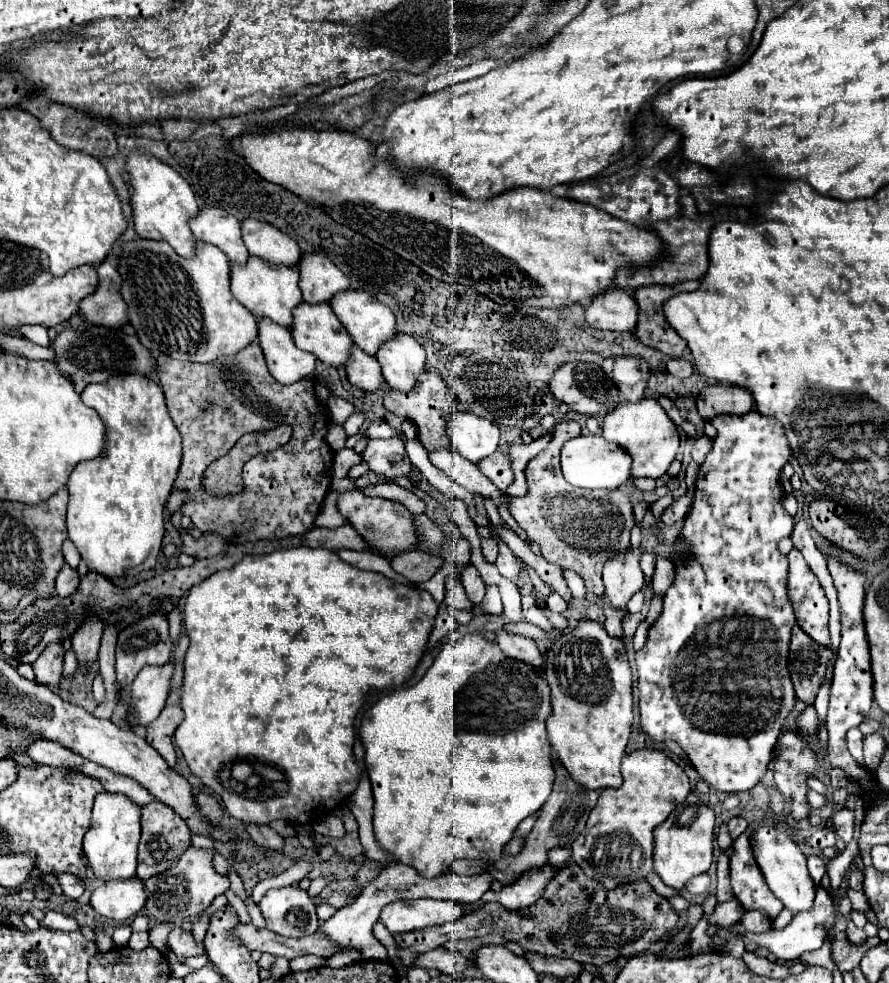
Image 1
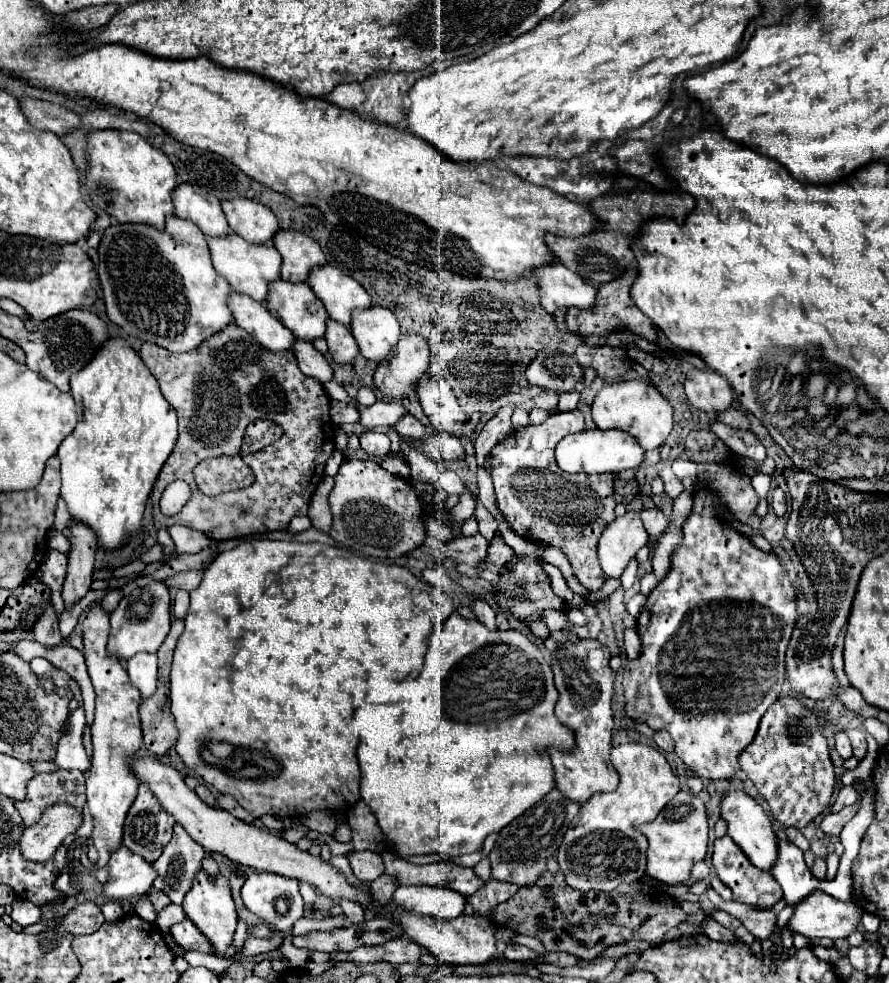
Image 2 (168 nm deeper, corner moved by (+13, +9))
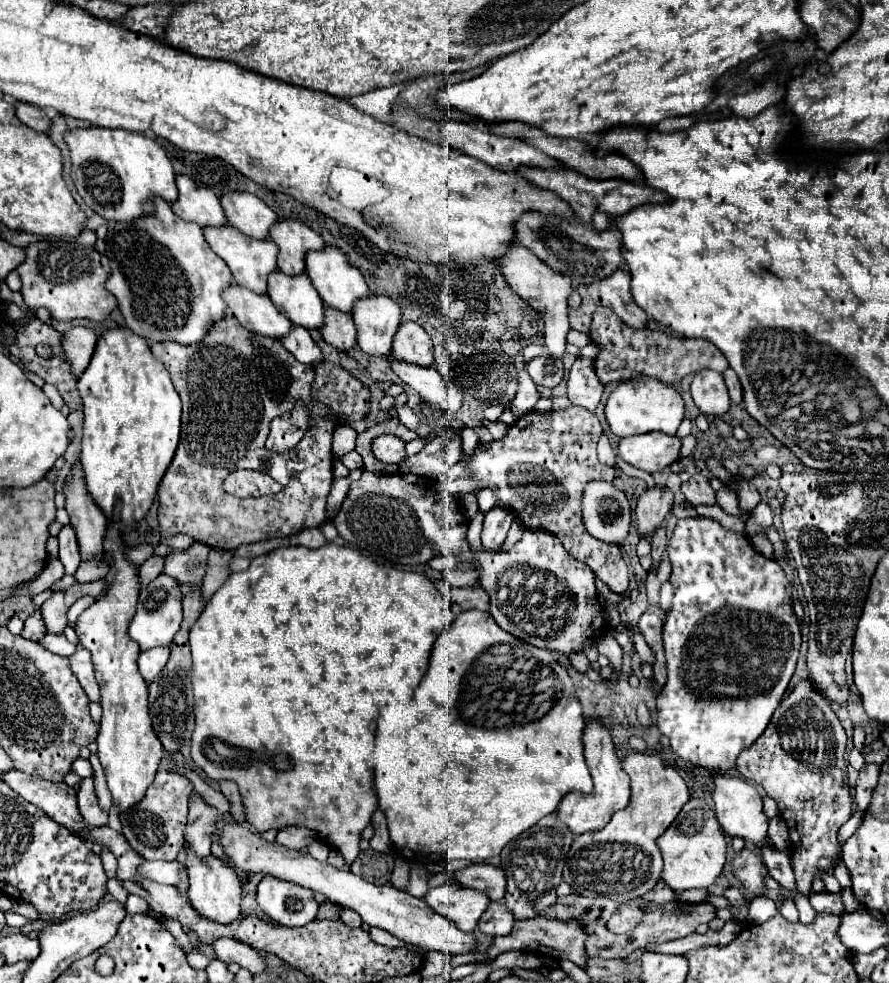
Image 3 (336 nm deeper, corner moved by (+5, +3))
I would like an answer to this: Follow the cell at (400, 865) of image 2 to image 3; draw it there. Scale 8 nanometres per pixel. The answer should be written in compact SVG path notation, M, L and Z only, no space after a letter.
M475 863L453 873L453 883L485 893L491 901L503 901L505 895L505 873L499 867Z

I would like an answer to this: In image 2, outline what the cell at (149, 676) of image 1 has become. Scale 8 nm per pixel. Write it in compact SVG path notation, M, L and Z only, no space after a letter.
M137 653L127 661L127 673L131 683L141 691L141 697L149 697L157 687L157 655Z

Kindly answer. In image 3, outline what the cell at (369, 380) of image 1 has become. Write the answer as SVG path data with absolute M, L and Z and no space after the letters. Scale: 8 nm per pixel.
M325 309L325 327L321 329L323 339L339 351L349 351L357 343L357 329L349 313L337 313L337 309Z

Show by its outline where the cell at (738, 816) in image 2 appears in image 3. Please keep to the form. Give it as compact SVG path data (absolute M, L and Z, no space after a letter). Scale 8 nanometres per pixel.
M713 773L713 801L715 801L715 815L727 835L747 839L757 849L767 845L769 819L763 811L763 799L751 783L731 777L727 773Z

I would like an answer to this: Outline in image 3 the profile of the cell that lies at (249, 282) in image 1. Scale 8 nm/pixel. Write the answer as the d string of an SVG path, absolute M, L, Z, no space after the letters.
M225 225L223 229L203 229L203 233L205 233L209 247L231 269L231 275L233 275L237 285L247 287L249 291L259 293L259 295L267 293L267 277L277 269L277 255L279 255L279 249L271 239L269 241L257 241L257 239L245 237L241 231L233 229L231 225Z

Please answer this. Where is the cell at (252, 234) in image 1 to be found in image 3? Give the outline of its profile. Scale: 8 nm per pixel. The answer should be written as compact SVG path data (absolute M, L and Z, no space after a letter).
M229 193L221 197L221 205L231 227L259 241L267 239L269 229L277 223L275 211L251 193Z

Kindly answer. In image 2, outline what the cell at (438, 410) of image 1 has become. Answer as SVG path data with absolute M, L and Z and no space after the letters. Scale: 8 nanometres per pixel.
M401 333L391 359L377 365L375 385L387 399L411 397L415 383L429 371L429 343L417 333Z

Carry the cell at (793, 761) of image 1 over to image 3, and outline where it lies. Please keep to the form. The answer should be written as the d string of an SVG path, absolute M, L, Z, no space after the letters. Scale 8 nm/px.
M801 681L775 709L767 729L763 735L737 757L737 771L747 779L759 785L771 799L775 799L779 807L779 815L789 827L789 837L793 843L791 865L797 879L797 889L803 895L809 895L813 879L821 871L829 871L835 865L835 857L841 849L837 841L839 827L849 819L851 813L851 795L847 785L847 767L845 767L845 731L833 713L831 705L821 697L821 693L813 693L813 685L809 681Z

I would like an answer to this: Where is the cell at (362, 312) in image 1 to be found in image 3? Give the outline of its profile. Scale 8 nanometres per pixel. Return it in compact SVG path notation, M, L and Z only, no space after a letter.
M325 247L323 253L309 253L309 257L305 259L307 265L307 275L313 283L313 287L317 289L319 297L323 299L323 303L327 307L333 307L341 313L351 313L355 301L369 297L369 289L361 277L361 271L353 265L347 263L347 257L337 249L337 247Z

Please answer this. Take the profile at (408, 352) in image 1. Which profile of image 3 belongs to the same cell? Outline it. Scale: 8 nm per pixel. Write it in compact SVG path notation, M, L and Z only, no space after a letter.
M367 297L353 309L357 325L357 343L367 355L387 357L391 341L401 325L401 309L389 297Z

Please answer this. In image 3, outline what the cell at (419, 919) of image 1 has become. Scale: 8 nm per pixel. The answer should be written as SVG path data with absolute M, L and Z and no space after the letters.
M457 883L433 887L423 899L431 909L447 917L463 931L475 931L481 913L489 905L489 897L473 889L465 889Z

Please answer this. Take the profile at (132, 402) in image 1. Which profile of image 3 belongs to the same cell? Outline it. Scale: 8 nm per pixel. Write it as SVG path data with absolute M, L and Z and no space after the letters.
M127 327L123 329L109 329L101 335L101 341L97 341L97 353L93 353L93 361L89 363L89 369L85 369L85 373L79 377L79 395L81 395L81 401L83 401L83 407L85 407L85 425L83 425L83 449L81 449L81 469L83 469L83 477L85 477L85 487L91 495L91 499L95 501L95 505L105 513L105 517L111 521L113 519L113 509L115 509L115 501L121 501L121 523L123 527L131 529L135 523L139 523L149 507L153 505L153 499L155 499L155 493L157 493L157 485L159 481L163 479L173 455L175 455L175 449L179 445L179 431L181 431L181 401L179 401L179 395L169 379L169 373L167 369L153 357L149 345L145 339L141 337L135 337L135 333L129 333Z

